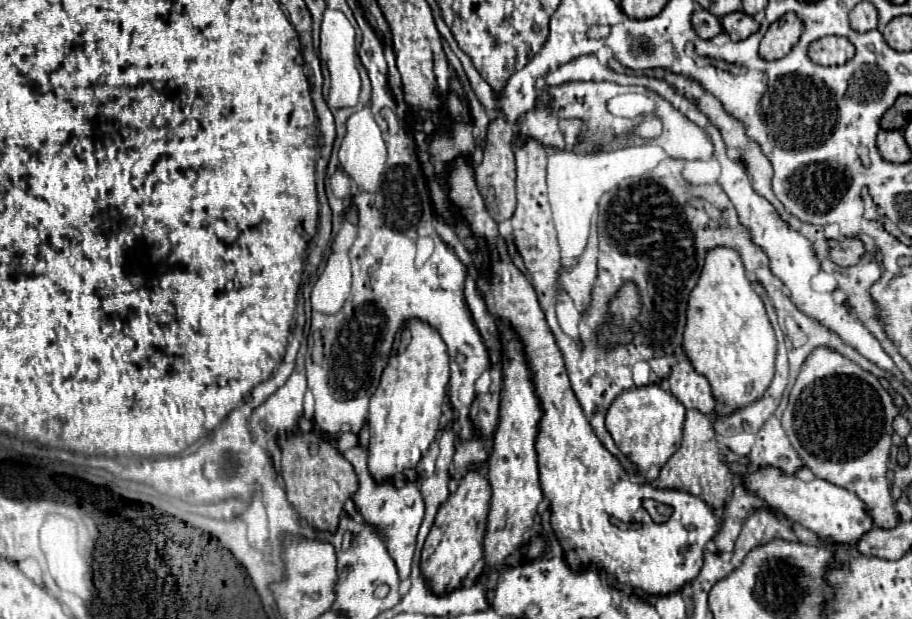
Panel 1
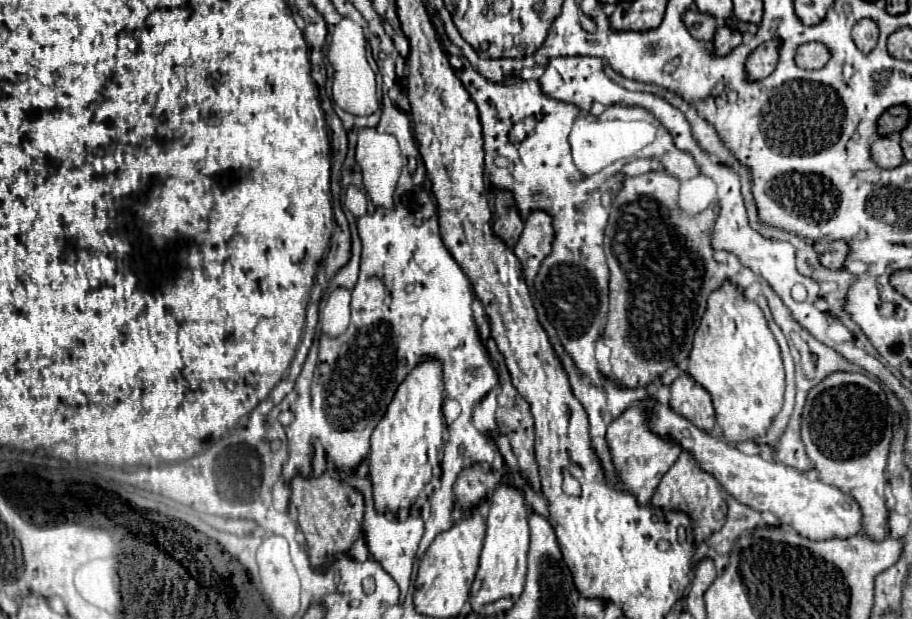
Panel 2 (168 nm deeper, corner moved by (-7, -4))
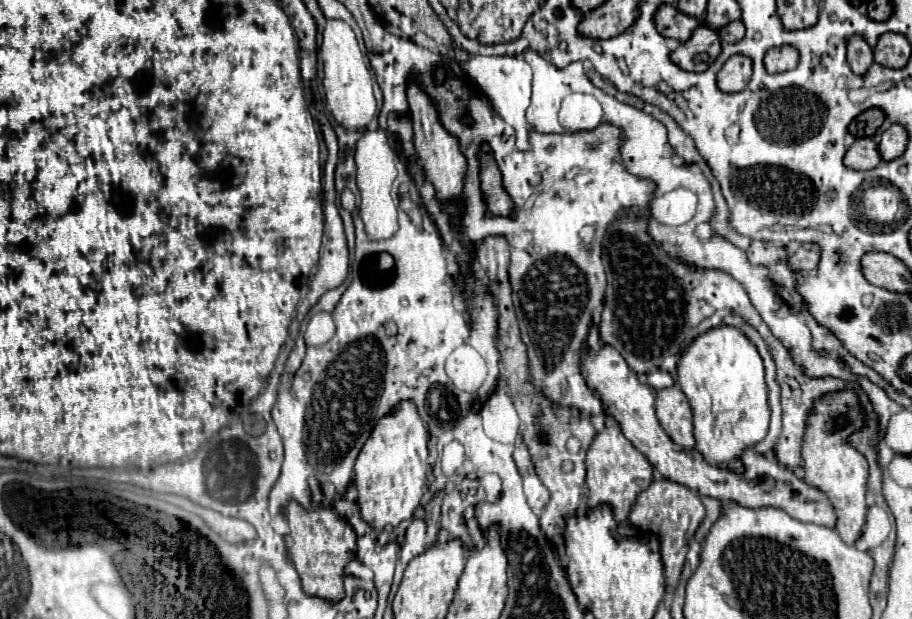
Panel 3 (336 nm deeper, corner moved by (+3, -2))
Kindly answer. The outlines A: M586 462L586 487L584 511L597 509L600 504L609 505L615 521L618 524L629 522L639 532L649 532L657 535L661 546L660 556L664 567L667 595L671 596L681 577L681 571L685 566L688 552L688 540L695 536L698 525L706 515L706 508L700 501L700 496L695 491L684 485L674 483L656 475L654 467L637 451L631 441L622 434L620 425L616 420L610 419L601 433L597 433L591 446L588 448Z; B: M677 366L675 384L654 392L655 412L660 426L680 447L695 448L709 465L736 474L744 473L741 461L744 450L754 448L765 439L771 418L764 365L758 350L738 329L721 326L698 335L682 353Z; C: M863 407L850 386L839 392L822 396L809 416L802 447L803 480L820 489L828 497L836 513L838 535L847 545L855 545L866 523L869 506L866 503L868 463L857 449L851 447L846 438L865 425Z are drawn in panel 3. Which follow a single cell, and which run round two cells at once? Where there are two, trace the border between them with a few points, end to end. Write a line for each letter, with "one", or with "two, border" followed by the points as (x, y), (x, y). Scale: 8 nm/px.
A: two, border (656, 475), (635, 498), (627, 515), (627, 521)
B: two, border (674, 384), (685, 396), (691, 408), (695, 447)
C: one

